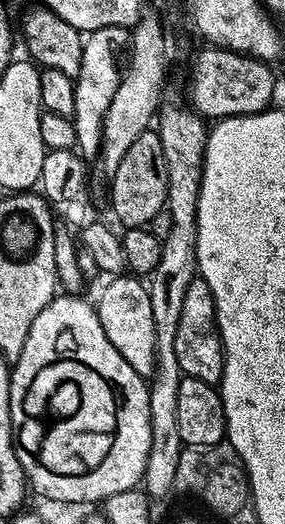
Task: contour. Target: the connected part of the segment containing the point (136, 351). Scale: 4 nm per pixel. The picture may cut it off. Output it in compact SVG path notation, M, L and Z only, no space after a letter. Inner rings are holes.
M133 274L115 275L106 280L102 293L96 299L96 311L108 342L120 350L124 362L144 378L154 375L156 362L156 330L152 326L152 302L150 289L139 277Z

